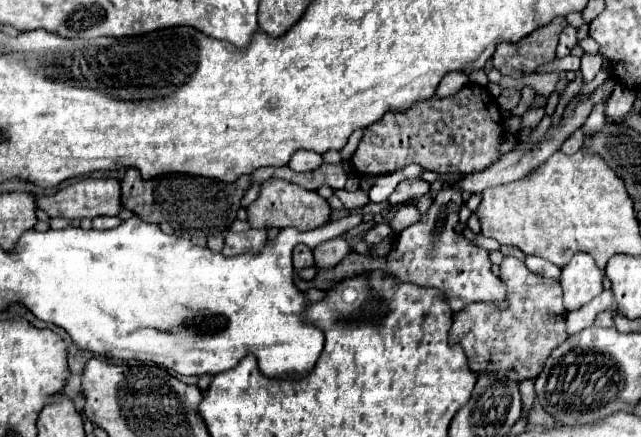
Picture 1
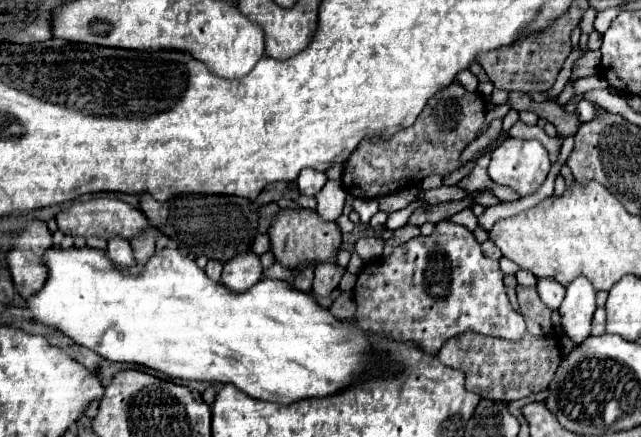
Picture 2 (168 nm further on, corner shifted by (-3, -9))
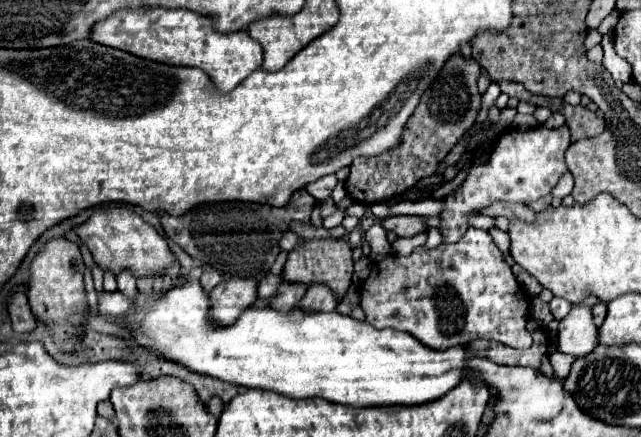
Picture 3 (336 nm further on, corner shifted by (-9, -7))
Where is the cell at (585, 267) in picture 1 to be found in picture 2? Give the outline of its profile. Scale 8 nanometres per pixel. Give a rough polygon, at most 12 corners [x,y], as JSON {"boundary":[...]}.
{"boundary":[[586,277],[566,287],[560,305],[568,337],[580,345],[590,335],[596,289]]}

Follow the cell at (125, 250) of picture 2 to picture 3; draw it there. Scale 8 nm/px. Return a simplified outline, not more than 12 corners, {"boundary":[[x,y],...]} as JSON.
{"boundary":[[128,271],[120,273],[118,289],[126,297],[136,297],[136,279]]}

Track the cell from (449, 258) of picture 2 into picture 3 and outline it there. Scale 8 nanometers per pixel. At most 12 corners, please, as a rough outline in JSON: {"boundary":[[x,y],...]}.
{"boundary":[[488,231],[376,263],[376,329],[528,349],[528,297]]}

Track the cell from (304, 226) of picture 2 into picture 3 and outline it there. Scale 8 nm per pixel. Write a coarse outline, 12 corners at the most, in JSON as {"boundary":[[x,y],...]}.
{"boundary":[[316,239],[288,255],[286,283],[328,285],[336,301],[354,261],[344,239]]}

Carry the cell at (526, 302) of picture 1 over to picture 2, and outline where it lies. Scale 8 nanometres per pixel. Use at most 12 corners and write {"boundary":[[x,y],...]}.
{"boundary":[[516,287],[526,335],[466,331],[438,357],[484,399],[548,387],[562,353],[552,309]]}

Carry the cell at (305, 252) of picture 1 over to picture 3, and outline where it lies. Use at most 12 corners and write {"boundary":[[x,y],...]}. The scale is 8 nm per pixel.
{"boundary":[[282,283],[270,307],[288,311],[304,297],[300,283]]}

